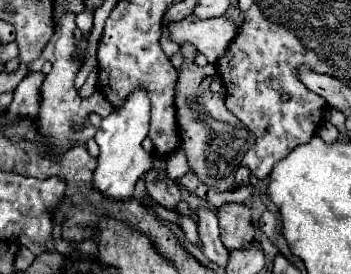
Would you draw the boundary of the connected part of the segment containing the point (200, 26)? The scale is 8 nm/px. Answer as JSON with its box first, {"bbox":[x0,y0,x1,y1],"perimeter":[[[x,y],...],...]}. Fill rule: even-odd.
{"bbox":[168,16,236,64],"perimeter":[[[188,16],[180,22],[168,24],[170,40],[176,44],[194,44],[210,64],[216,64],[220,56],[224,56],[228,44],[236,34],[236,26],[226,18],[208,18],[200,20],[198,16]]]}

